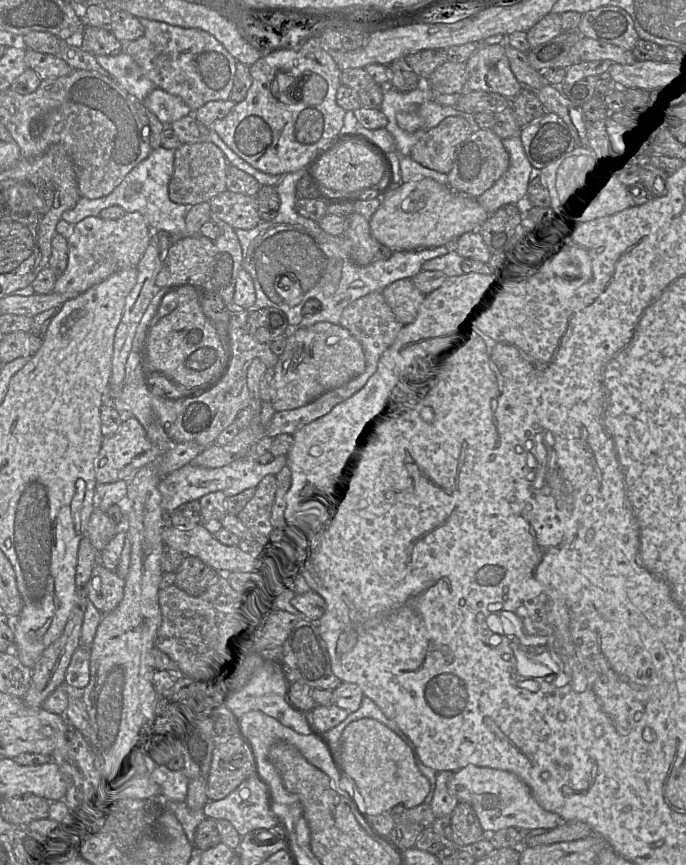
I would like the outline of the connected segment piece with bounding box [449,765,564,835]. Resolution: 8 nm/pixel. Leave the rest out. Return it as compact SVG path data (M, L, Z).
M467 765L452 774L449 791L457 797L458 802L468 803L473 808L485 835L505 828L550 830L564 822L557 814L542 808L532 796L529 787L507 771Z

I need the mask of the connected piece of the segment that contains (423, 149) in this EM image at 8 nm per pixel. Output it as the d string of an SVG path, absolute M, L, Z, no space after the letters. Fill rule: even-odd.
M448 116L425 132L413 146L410 157L424 167L448 174L458 147L473 133L461 116Z

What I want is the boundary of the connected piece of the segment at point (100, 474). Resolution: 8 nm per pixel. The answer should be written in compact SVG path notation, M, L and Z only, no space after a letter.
M134 417L123 421L111 436L104 437L101 449L95 459L95 479L97 484L109 484L120 480L127 481L140 468L159 456L159 449L151 443L141 423Z

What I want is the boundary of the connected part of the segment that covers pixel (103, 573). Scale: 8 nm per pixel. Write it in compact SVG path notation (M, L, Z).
M100 563L94 565L87 582L87 599L102 614L113 611L124 596L125 580Z

